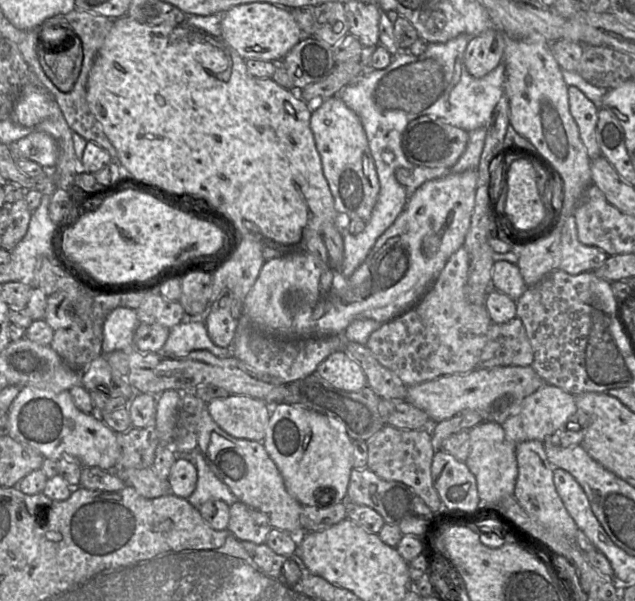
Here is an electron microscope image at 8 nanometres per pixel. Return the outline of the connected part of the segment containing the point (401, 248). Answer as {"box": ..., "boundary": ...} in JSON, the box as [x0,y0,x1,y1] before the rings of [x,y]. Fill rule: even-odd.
{"box":[243,169,478,340],"boundary":[[[469,169],[461,173],[451,173],[445,177],[430,180],[422,184],[414,194],[410,196],[403,212],[396,221],[377,239],[365,261],[349,277],[344,276],[340,271],[331,267],[329,263],[324,263],[307,251],[284,254],[283,256],[265,261],[252,289],[243,301],[243,315],[247,316],[261,333],[279,340],[295,340],[343,334],[351,322],[359,318],[372,319],[380,323],[386,323],[396,318],[415,306],[424,297],[438,278],[448,259],[464,245],[474,210],[477,181],[478,170]]]}

